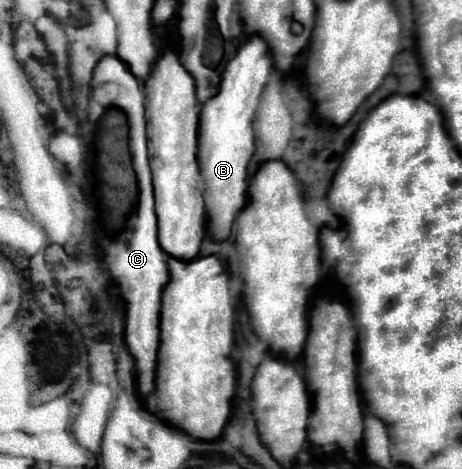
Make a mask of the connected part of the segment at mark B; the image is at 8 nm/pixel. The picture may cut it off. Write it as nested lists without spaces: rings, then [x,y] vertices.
[[[247,35],[225,65],[217,95],[209,97],[201,109],[197,161],[203,179],[203,199],[209,215],[209,229],[217,241],[231,235],[233,219],[247,203],[247,163],[255,151],[253,119],[271,67],[273,57],[267,43],[259,35]]]

